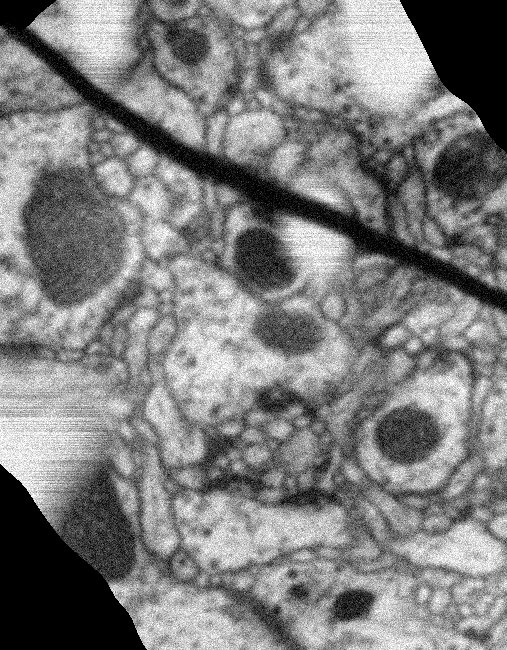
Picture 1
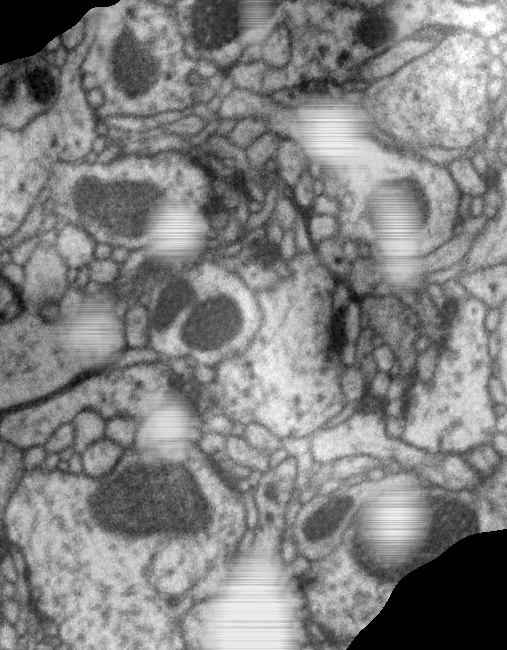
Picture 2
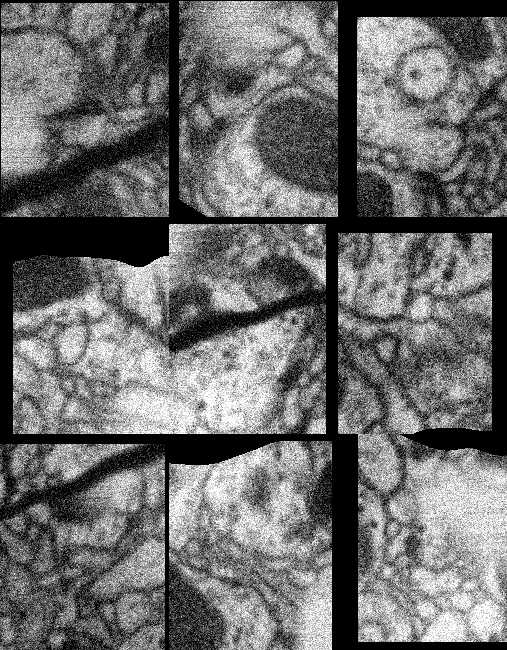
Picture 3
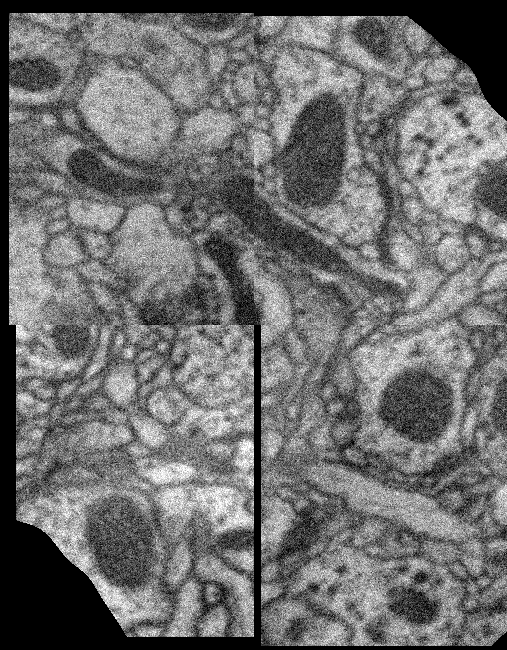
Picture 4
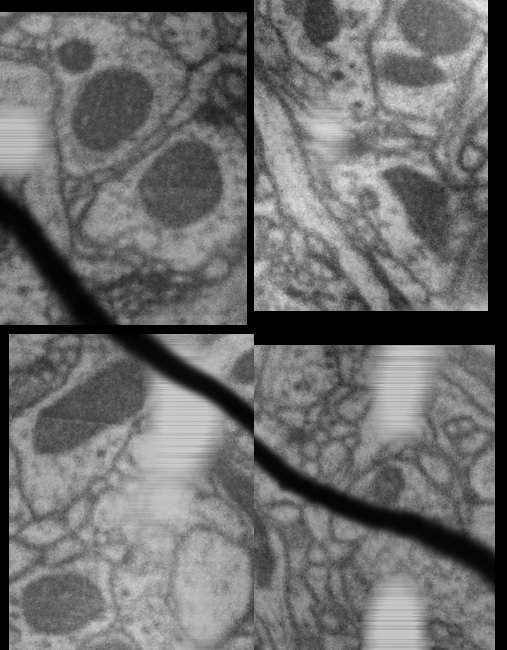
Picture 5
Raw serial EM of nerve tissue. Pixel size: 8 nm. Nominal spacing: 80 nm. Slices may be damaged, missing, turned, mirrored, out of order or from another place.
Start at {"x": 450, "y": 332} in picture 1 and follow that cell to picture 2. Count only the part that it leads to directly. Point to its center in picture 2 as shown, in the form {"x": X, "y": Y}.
{"x": 238, "y": 104}

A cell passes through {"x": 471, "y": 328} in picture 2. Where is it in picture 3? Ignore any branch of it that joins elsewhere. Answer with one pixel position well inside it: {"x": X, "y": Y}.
{"x": 379, "y": 288}

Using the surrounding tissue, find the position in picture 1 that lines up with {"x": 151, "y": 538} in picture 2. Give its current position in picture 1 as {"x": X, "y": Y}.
{"x": 32, "y": 256}

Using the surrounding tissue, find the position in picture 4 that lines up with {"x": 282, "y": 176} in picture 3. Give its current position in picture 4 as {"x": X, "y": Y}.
{"x": 82, "y": 539}

